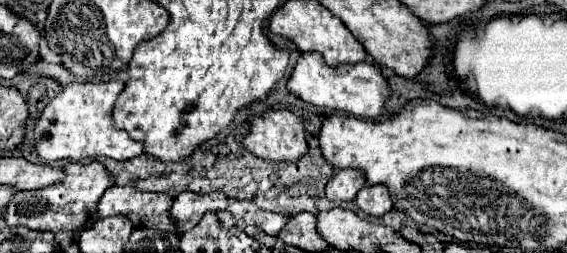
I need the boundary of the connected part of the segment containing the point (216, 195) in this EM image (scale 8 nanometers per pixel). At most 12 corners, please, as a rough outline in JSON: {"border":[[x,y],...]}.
{"border":[[181,192],[171,206],[177,232],[225,210],[223,192]]}

